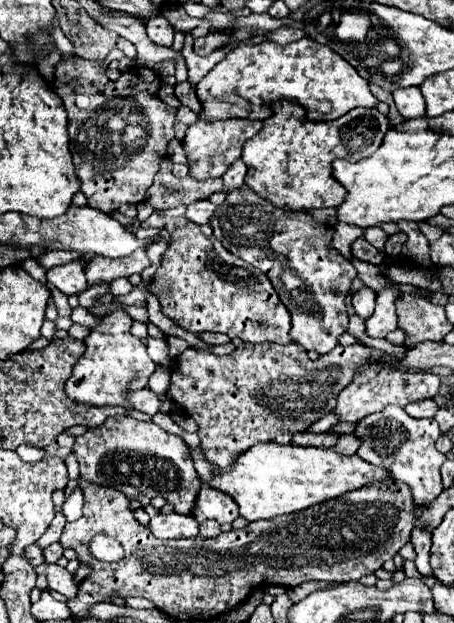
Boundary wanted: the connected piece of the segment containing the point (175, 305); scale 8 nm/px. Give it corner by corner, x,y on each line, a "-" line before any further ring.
184,206
176,208
176,218
172,220
148,220
142,226
158,226
166,228
170,232
170,244
164,254
160,270
156,270
154,282
150,286
150,292
158,298
162,306
162,314
166,314
170,320
174,320
178,326
182,326
188,332
200,334
200,332
222,332
230,338
240,338
242,342
250,344
262,344
262,342
276,342
276,344
290,344
290,312
280,302
274,286
270,280
258,272
252,264
242,262
234,254
230,254
218,240
212,238
210,224
198,226
184,216

